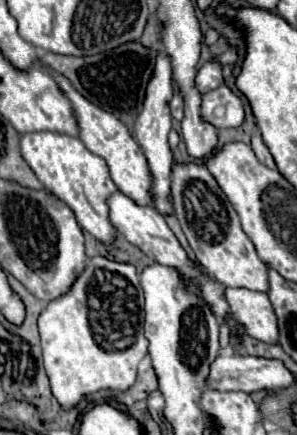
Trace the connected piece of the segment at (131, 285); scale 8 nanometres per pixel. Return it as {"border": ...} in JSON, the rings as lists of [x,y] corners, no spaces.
{"border":[[[102,256],[90,258],[86,270],[78,276],[72,290],[58,300],[52,300],[38,318],[44,366],[58,404],[64,410],[72,410],[88,394],[100,390],[128,390],[136,380],[138,362],[146,356],[146,338],[142,326],[142,286],[136,268],[130,264],[112,262]]]}

